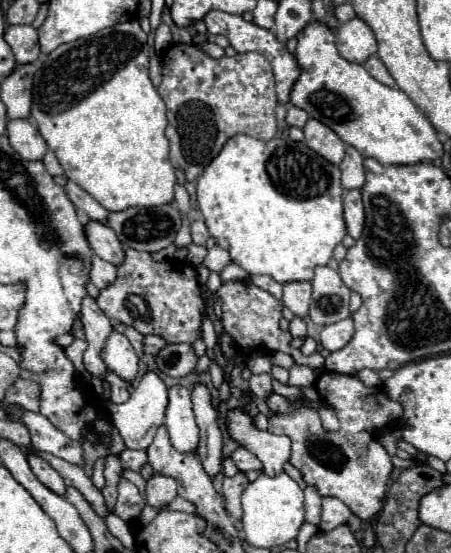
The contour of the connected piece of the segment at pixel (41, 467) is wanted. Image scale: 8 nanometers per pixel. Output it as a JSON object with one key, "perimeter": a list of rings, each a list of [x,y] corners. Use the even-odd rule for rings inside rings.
{"perimeter":[[[28,457],[28,463],[30,463],[32,473],[34,473],[50,491],[54,491],[56,495],[66,495],[64,479],[62,479],[46,461],[40,461],[40,457]]]}

